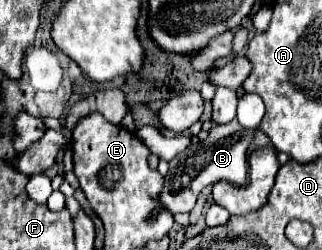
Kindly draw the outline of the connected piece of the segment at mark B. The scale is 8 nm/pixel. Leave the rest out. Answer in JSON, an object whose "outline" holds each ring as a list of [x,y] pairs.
{"outline":[[[238,120],[230,124],[214,124],[210,128],[210,134],[204,142],[190,144],[178,158],[170,162],[170,172],[166,174],[166,184],[160,194],[160,202],[172,212],[190,212],[196,204],[198,194],[204,188],[214,186],[214,182],[226,180],[236,186],[244,186],[248,178],[248,154],[254,142],[256,130],[254,128],[244,128]]]}

